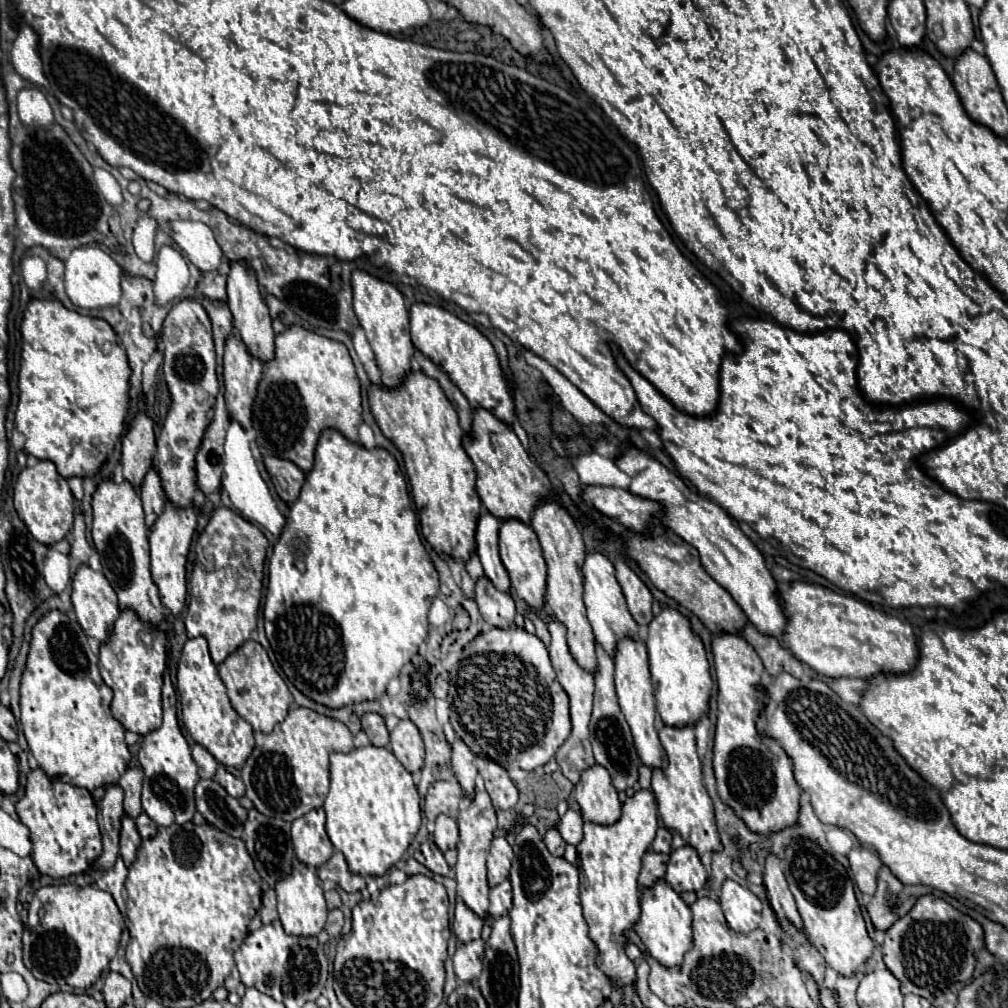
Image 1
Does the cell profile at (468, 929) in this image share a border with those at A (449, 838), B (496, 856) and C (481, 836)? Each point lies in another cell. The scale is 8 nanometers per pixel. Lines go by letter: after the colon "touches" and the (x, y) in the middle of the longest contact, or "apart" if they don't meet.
A: apart
B: apart
C: touches (469, 909)

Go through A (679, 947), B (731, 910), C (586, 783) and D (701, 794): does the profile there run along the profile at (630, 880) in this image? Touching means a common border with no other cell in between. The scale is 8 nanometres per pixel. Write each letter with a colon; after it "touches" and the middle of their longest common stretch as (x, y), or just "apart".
A: touches (640, 910)
B: apart
C: touches (606, 825)
D: touches (655, 802)

